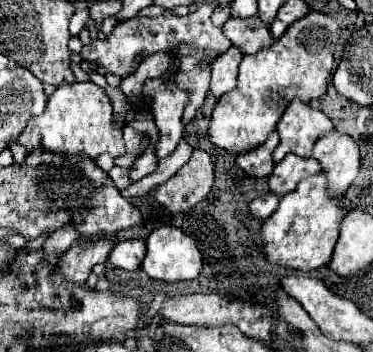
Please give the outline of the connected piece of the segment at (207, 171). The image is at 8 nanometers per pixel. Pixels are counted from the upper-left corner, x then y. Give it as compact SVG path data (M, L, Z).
M194 150L192 158L182 166L182 170L178 170L166 184L158 186L146 198L156 200L160 206L168 208L170 212L186 212L186 210L194 208L200 200L204 200L208 196L208 192L212 188L212 182L214 182L214 164L212 164L210 154L206 154L204 150Z

